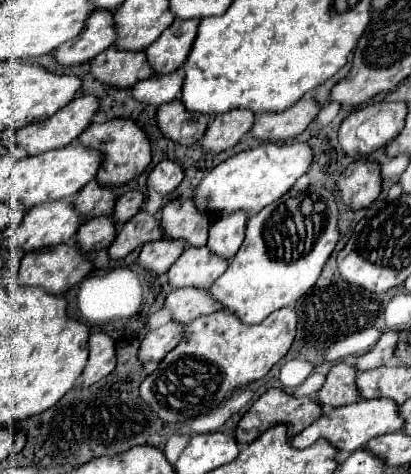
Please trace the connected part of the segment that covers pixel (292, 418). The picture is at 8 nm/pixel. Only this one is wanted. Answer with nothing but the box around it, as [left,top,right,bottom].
[235,388,321,446]

